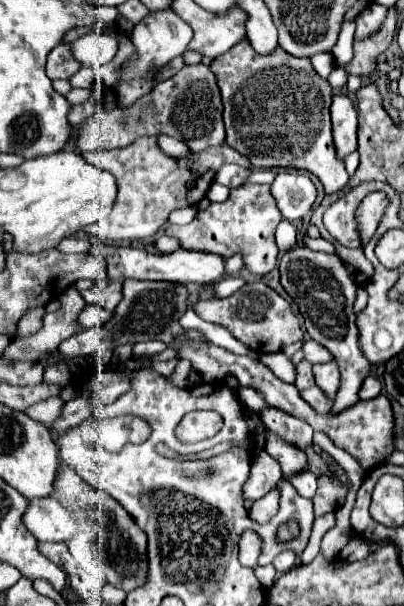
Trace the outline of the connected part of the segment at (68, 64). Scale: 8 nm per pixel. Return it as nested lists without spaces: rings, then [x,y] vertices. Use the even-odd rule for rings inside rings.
[[[62,43],[54,47],[48,53],[48,63],[46,63],[46,75],[50,79],[70,79],[78,69],[82,67],[80,61],[74,59],[70,45]]]

